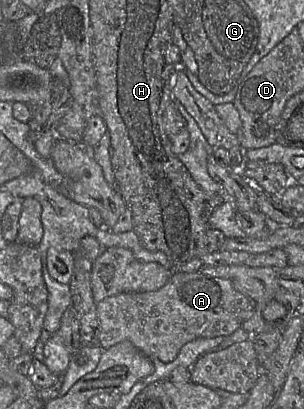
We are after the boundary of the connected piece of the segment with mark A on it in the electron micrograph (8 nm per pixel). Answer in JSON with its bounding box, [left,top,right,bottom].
[96,271,255,362]

